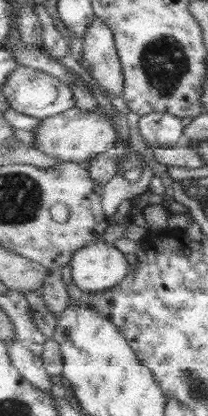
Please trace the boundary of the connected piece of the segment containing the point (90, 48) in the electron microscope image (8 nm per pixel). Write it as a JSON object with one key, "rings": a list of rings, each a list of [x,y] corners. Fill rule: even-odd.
{"rings":[[[96,17],[83,39],[84,60],[81,65],[88,68],[89,74],[102,89],[122,97],[125,79],[114,31],[102,18]]]}

